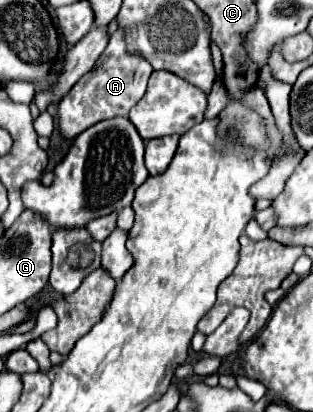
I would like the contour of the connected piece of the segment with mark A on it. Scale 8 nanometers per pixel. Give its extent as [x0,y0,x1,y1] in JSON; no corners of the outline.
[58,28,154,138]

